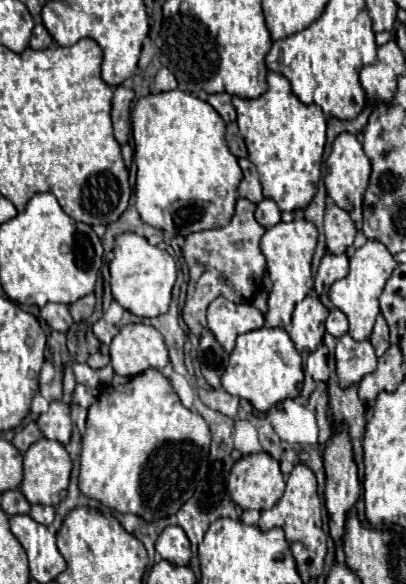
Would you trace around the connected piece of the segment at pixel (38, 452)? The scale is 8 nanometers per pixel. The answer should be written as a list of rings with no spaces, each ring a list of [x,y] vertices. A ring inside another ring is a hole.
[[[42,437],[24,455],[24,481],[20,485],[20,491],[32,505],[34,503],[58,505],[66,497],[70,471],[72,471],[72,459],[70,459],[68,451],[64,449],[64,445],[60,445],[60,441]]]

